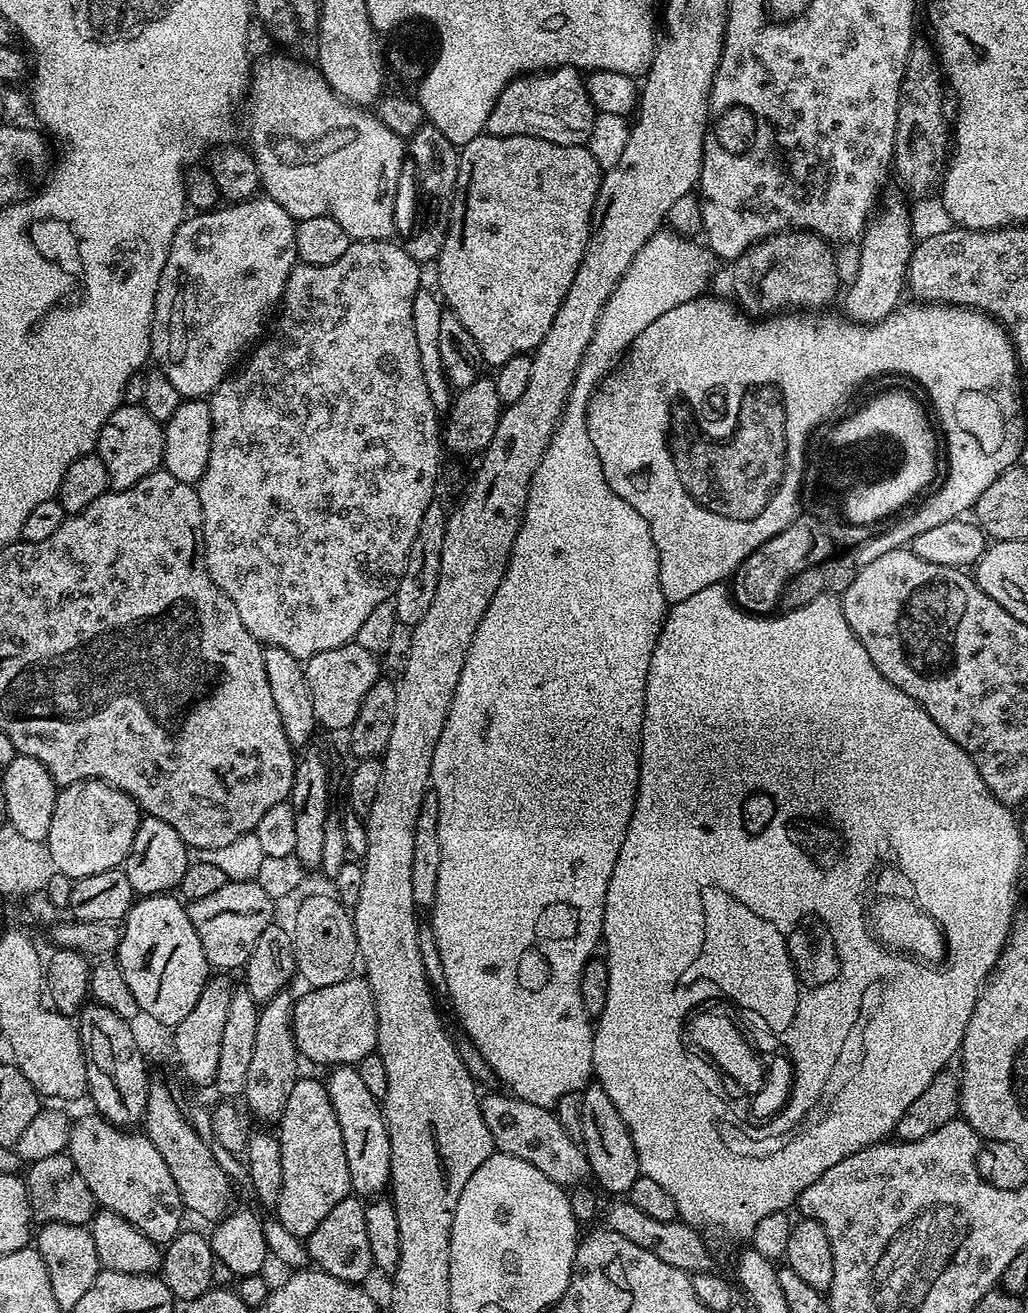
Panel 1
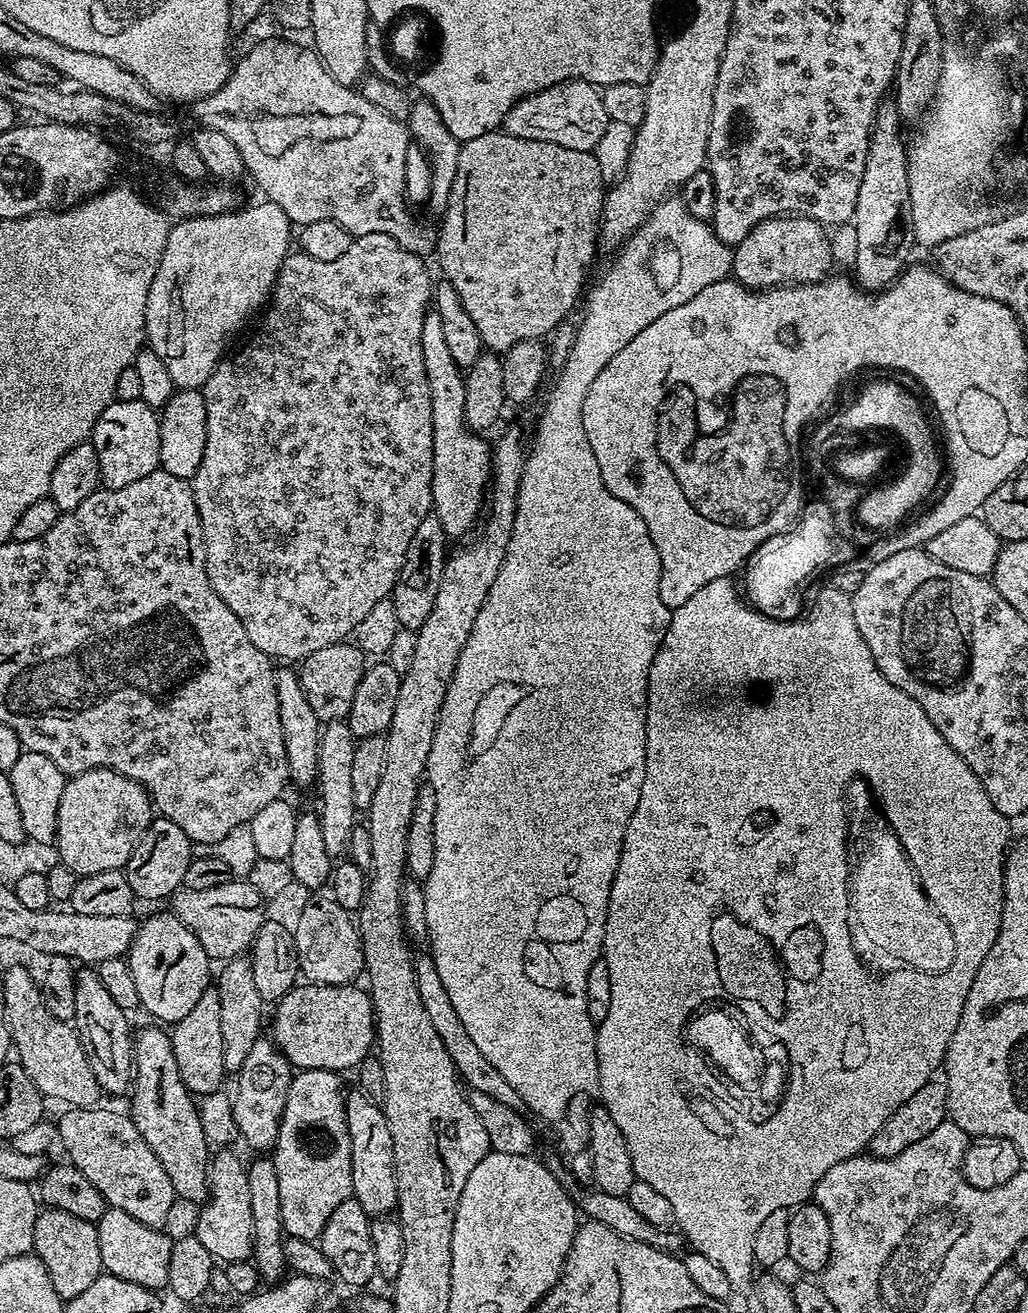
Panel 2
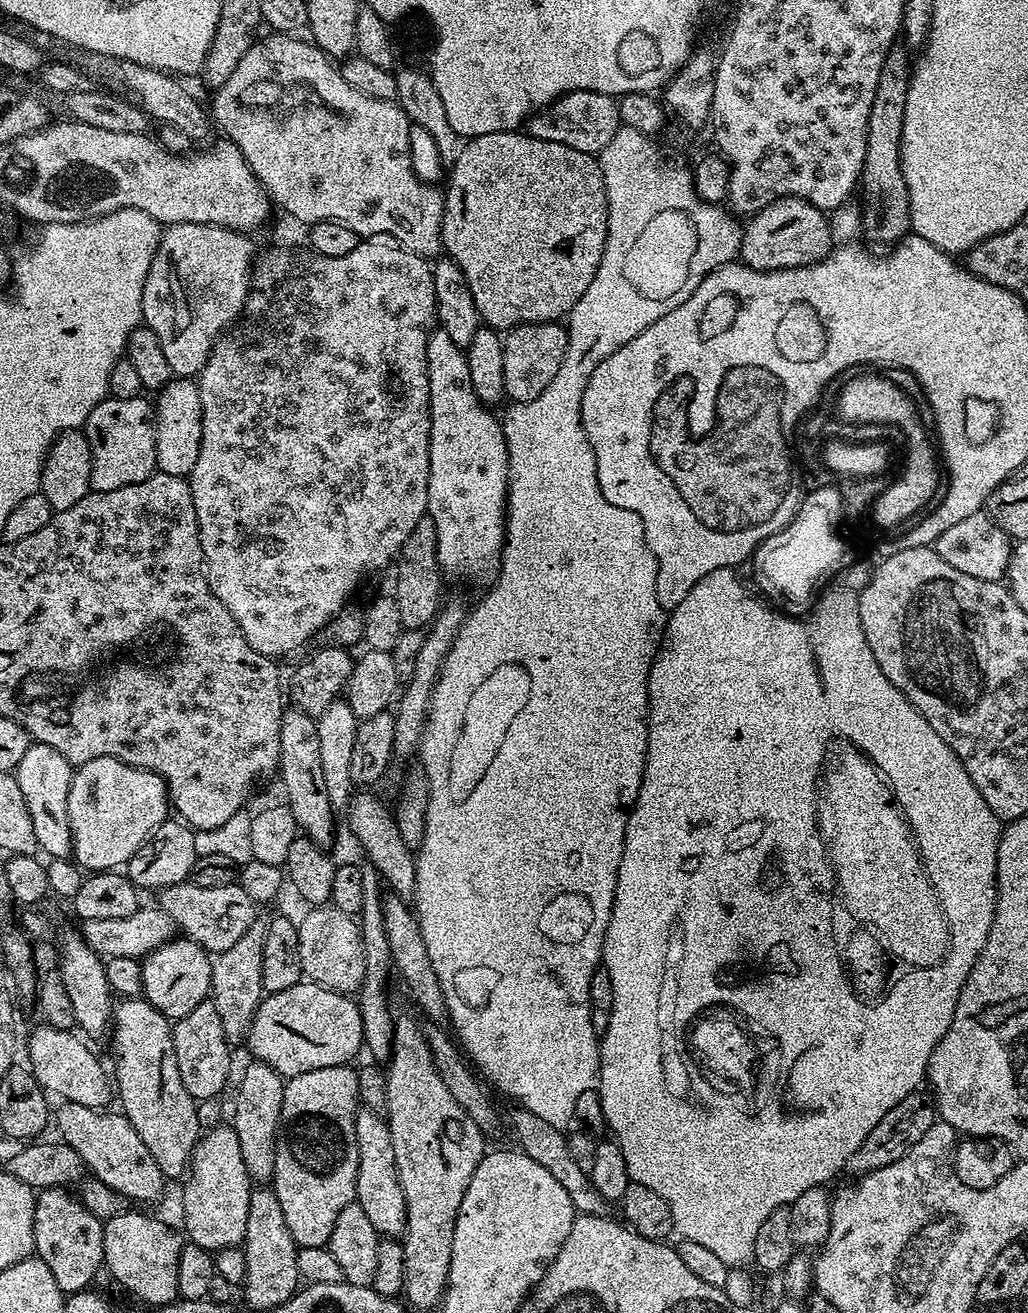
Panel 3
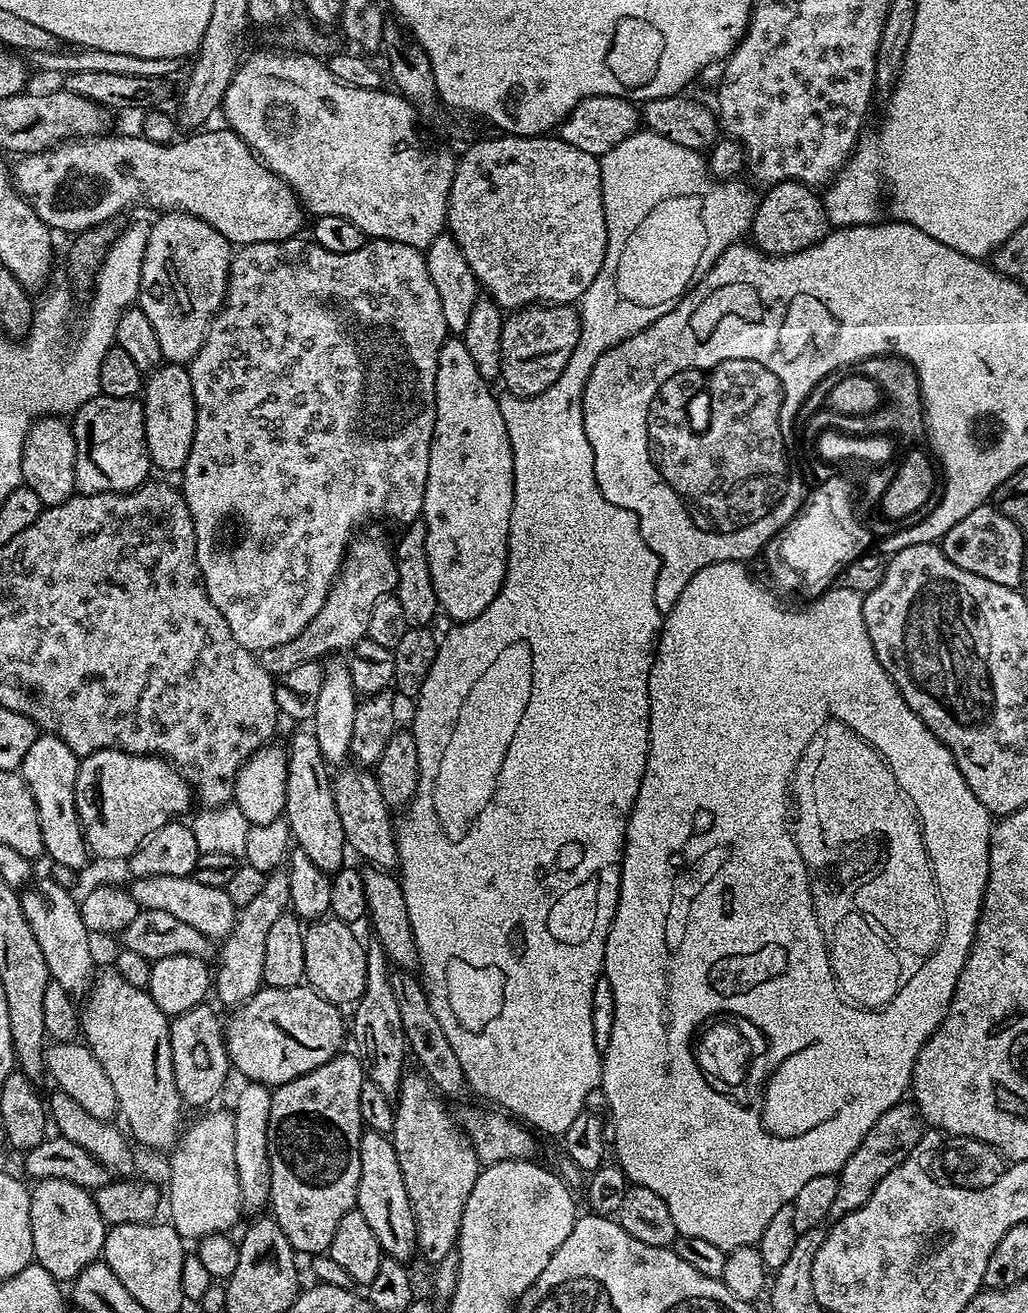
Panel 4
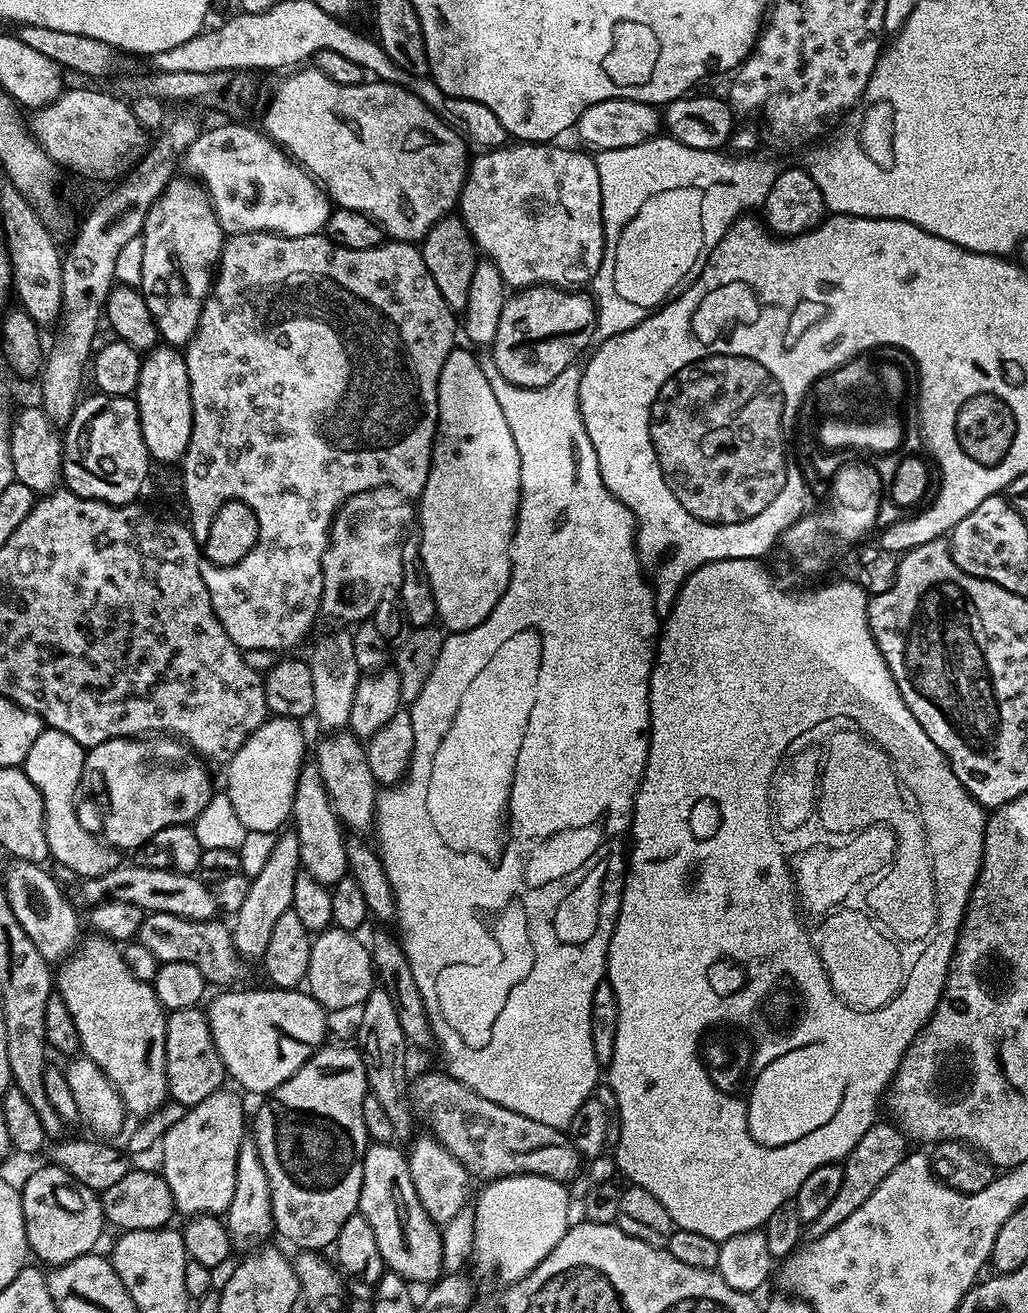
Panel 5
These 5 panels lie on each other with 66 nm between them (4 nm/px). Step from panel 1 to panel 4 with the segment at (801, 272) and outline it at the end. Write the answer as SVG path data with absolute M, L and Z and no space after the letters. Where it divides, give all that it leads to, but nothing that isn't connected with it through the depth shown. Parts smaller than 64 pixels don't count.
M783 180L780 184L773 184L767 189L765 196L759 197L756 213L752 219L750 240L766 256L789 256L795 252L806 250L814 246L822 237L827 236L830 225L824 213L823 199L806 184L799 184L797 180Z

